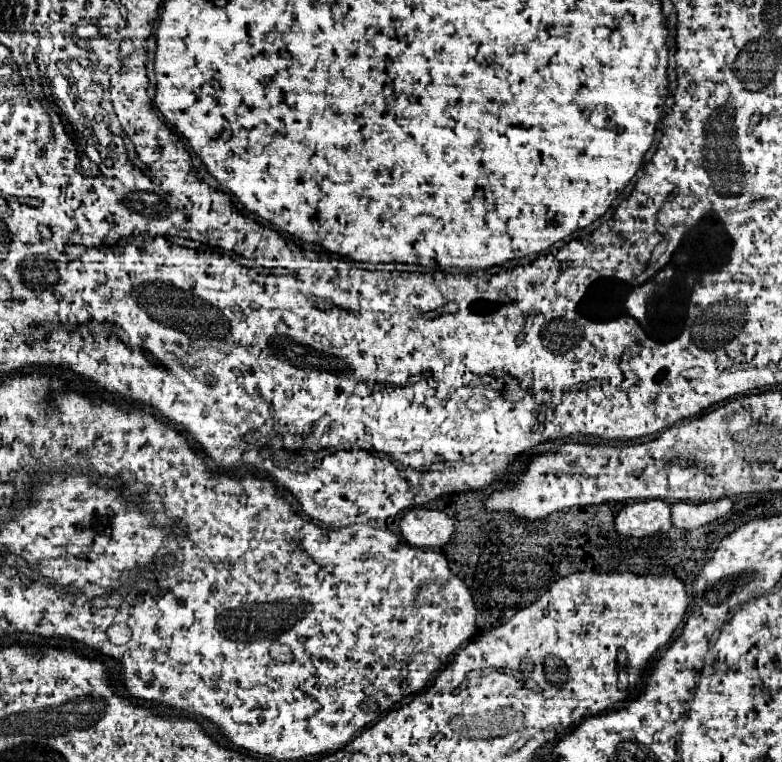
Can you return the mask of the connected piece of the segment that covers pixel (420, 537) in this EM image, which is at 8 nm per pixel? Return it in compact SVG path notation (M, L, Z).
M414 507L400 517L400 533L410 547L440 549L450 541L452 531L454 523L442 511Z

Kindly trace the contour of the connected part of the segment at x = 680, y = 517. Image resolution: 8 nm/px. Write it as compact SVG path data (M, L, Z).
M718 499L710 503L674 503L672 525L676 529L698 529L712 521L722 519L732 509L730 499Z

